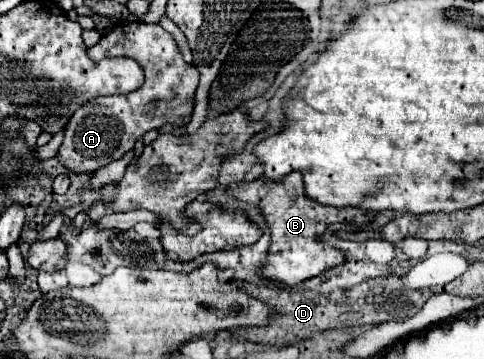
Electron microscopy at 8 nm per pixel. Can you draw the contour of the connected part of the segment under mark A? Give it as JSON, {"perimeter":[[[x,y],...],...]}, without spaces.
{"perimeter":[[[120,23],[88,51],[94,62],[105,57],[134,57],[134,61],[144,69],[146,81],[132,93],[98,97],[74,113],[58,149],[58,159],[66,169],[74,173],[94,173],[100,167],[122,159],[124,153],[134,149],[134,143],[144,133],[160,129],[166,123],[186,125],[190,121],[194,91],[198,87],[198,71],[182,59],[174,37],[160,25]]]}

